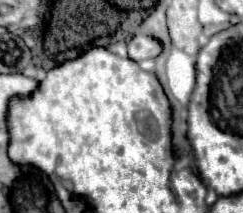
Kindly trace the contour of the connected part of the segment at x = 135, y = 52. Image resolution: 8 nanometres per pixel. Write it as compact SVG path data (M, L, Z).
M137 33L129 43L127 43L127 51L129 51L129 59L133 61L143 61L143 59L153 59L161 53L161 45L159 41L155 41L149 35Z

